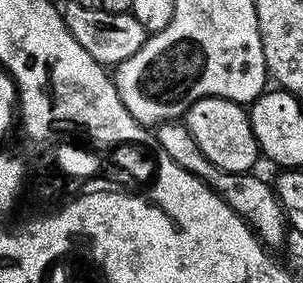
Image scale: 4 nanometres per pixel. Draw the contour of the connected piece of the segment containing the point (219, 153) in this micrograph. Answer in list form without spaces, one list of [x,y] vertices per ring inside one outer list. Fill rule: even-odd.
[[[197,97],[188,110],[186,125],[196,146],[204,154],[206,160],[226,174],[247,175],[258,159],[256,138],[252,135],[252,126],[239,101],[226,98]]]

